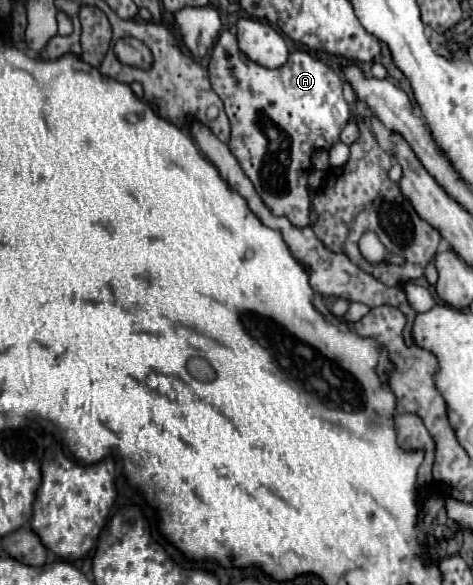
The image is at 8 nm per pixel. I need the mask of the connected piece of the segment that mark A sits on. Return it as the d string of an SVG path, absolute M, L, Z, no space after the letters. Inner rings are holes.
M225 30L221 32L209 60L209 76L215 94L223 100L227 118L231 122L231 140L229 148L239 160L243 172L255 184L255 190L261 194L263 202L275 216L287 216L297 228L309 226L311 218L311 200L307 190L307 174L311 170L311 154L317 148L331 148L339 140L339 132L349 120L349 106L343 98L343 80L341 76L321 60L309 56L307 52L293 52L283 64L283 68L263 68L253 60L247 60L237 46L237 38Z

